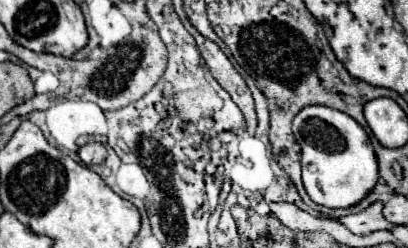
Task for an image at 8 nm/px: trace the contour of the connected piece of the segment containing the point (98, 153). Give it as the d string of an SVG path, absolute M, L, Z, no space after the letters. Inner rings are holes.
M88 142L78 150L80 160L90 166L90 164L102 164L106 160L106 148L98 142Z

